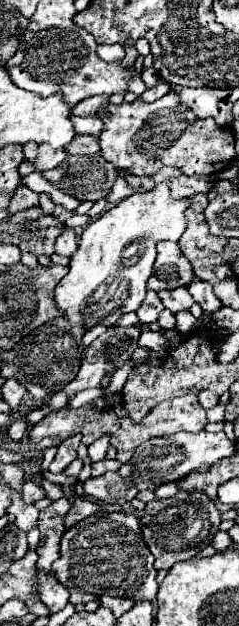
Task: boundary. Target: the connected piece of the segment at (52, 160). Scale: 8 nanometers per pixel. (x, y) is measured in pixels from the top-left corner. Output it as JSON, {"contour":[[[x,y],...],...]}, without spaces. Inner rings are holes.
{"contour":[[[41,145],[35,165],[39,167],[39,171],[47,171],[47,169],[55,169],[65,159],[67,159],[65,149],[53,149],[51,145]]]}

